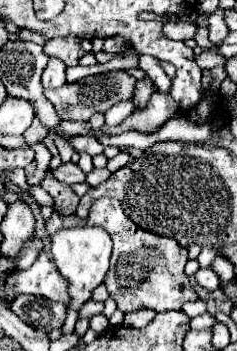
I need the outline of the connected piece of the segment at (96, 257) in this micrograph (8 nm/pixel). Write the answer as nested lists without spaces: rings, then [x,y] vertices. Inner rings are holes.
[[[73,227],[73,229],[61,229],[53,235],[53,247],[51,247],[53,263],[69,283],[67,293],[71,297],[67,305],[67,319],[63,325],[65,335],[75,329],[75,321],[79,319],[79,309],[91,299],[93,289],[103,283],[105,273],[109,269],[111,245],[113,245],[111,237],[101,227]]]

